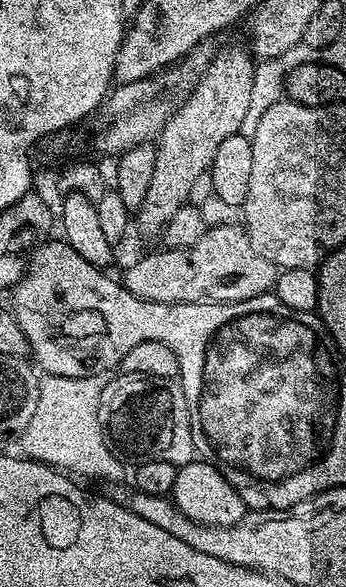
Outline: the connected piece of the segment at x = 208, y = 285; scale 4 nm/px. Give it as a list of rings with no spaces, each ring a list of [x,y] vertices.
[[[236,223],[211,226],[194,247],[159,252],[138,258],[122,276],[124,288],[144,301],[167,305],[245,301],[269,292],[276,283],[278,267],[257,249],[247,229]]]

